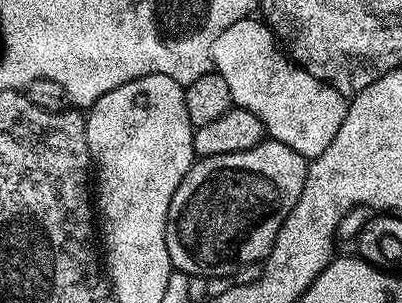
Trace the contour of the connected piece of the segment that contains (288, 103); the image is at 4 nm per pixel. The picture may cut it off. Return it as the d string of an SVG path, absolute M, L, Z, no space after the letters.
M261 19L232 22L232 26L216 38L212 68L222 75L224 82L228 82L235 105L282 104L282 144L304 157L324 154L328 142L336 138L336 130L340 130L344 122L347 97L295 64L270 25Z

